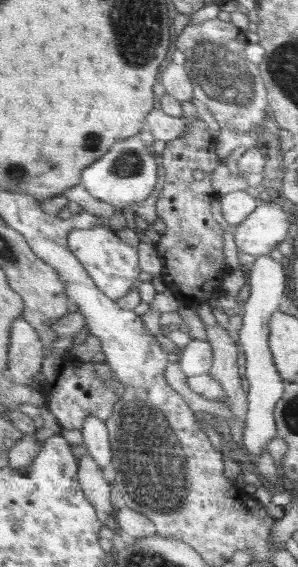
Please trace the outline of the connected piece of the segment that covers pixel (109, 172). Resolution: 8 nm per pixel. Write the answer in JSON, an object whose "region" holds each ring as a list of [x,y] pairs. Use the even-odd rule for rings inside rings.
{"region":[[[141,132],[139,135],[119,141],[103,157],[83,170],[83,178],[79,184],[94,197],[112,203],[112,206],[116,207],[116,214],[109,217],[109,222],[106,223],[112,231],[116,233],[127,224],[121,212],[123,207],[137,208],[140,203],[148,202],[152,194],[156,194],[156,186],[160,186],[161,161],[160,155],[152,149],[147,132]]]}

